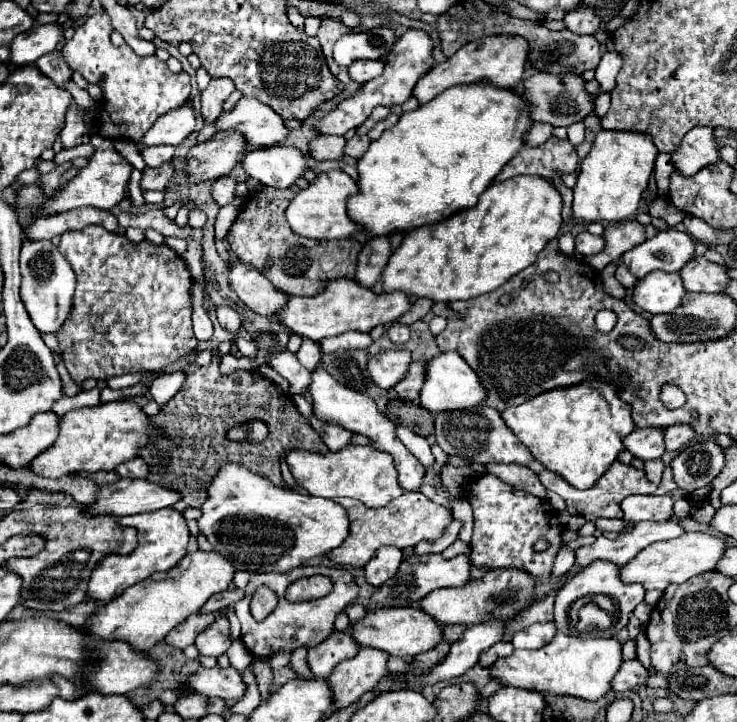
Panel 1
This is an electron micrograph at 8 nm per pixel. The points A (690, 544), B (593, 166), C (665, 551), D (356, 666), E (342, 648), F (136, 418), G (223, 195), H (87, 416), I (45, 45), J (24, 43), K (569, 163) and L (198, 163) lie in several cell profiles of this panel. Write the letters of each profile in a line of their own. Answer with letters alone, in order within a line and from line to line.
A C
B
D
E
F H
G
I J
K
L

